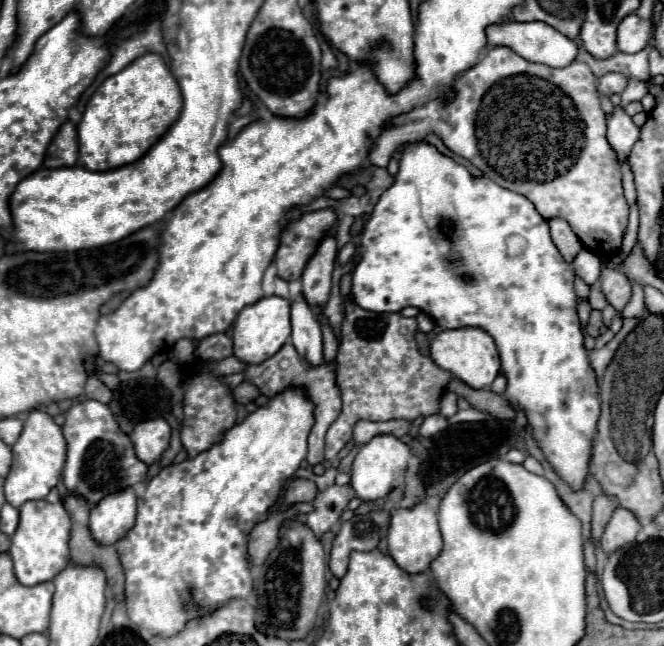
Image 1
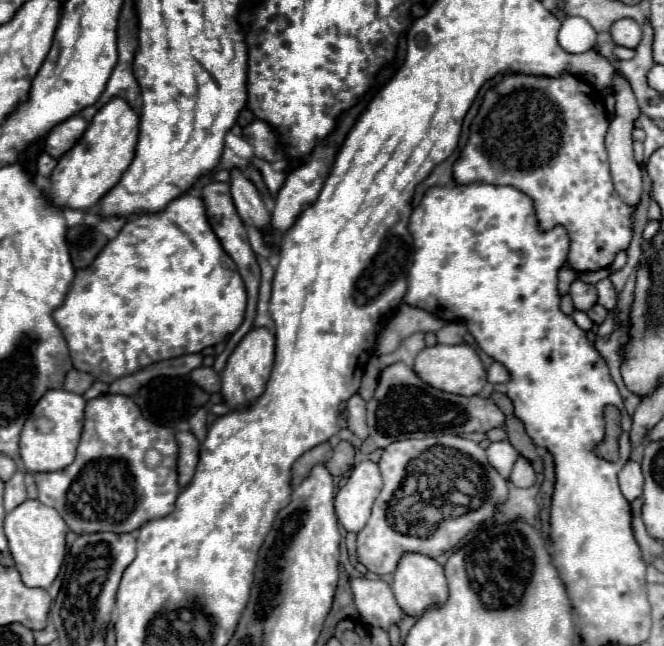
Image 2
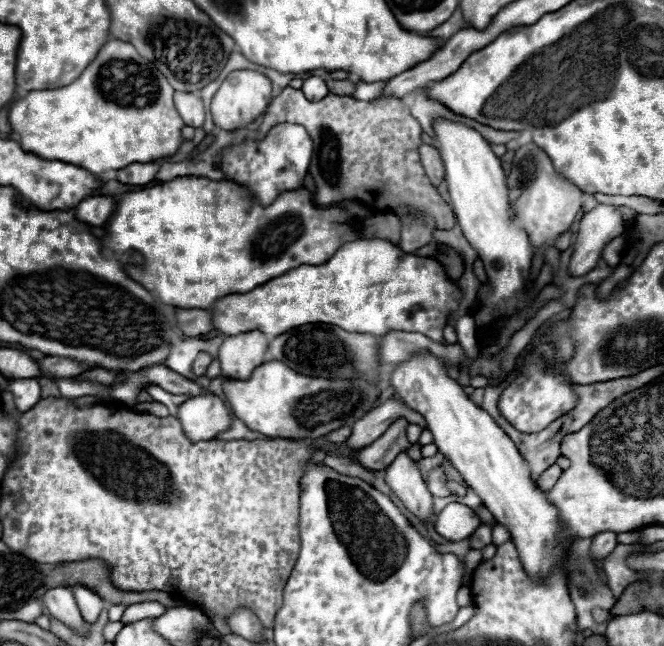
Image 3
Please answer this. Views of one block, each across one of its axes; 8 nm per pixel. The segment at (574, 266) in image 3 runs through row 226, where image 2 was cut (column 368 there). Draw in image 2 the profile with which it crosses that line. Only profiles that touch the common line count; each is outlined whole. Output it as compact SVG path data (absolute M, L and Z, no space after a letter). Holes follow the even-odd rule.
M350 578L350 588L354 594L354 604L358 608L360 618L368 626L378 626L388 630L396 624L404 614L396 604L392 588L384 580L368 580L368 578Z

